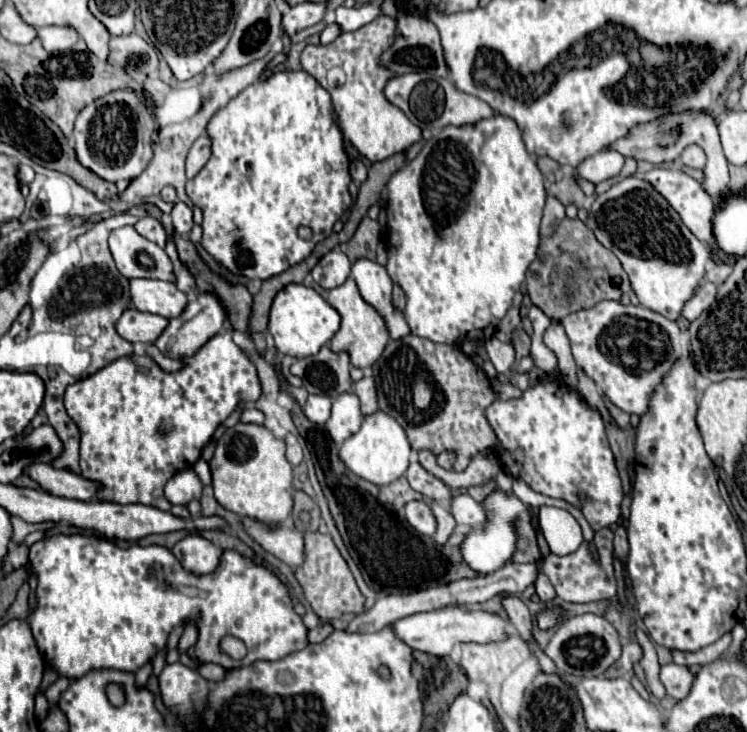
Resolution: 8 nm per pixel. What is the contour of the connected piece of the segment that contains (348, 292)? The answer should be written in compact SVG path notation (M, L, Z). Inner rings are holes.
M349 277L343 285L331 289L327 301L341 315L341 329L333 335L331 349L337 351L337 353L339 351L347 351L351 355L351 365L355 365L359 369L371 367L381 357L381 353L383 353L383 349L385 349L385 345L389 341L389 333L387 333L383 317L379 315L379 311L375 307L371 307L369 303L363 301L363 297L361 297L361 293L359 293L353 277Z

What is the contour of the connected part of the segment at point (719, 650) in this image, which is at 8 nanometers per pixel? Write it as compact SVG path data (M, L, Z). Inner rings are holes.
M725 633L723 637L719 637L719 641L715 641L715 645L707 645L703 649L697 649L695 653L683 653L683 651L671 651L673 653L673 661L679 665L707 665L715 659L719 659L731 645L731 633ZM679 655L679 659L677 659Z

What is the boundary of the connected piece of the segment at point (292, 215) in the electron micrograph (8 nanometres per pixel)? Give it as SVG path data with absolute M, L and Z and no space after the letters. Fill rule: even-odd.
M279 71L273 73L269 79L259 81L255 85L249 85L243 93L239 93L227 107L219 109L217 115L209 121L207 127L209 137L213 139L213 153L207 161L207 165L193 177L187 181L187 195L191 197L191 201L203 209L203 239L201 245L221 263L225 265L231 273L235 275L245 275L247 279L259 277L259 279L269 279L273 275L283 273L285 269L289 269L291 265L307 259L313 251L313 247L323 241L325 237L331 235L333 225L341 219L341 215L349 209L351 205L351 193L349 193L349 183L351 183L351 175L349 175L349 157L345 153L345 135L341 131L341 127L337 125L335 119L335 111L331 105L331 97L329 93L307 73L307 71ZM301 225L307 225L313 229L313 237L309 241L301 239L297 235L297 229Z

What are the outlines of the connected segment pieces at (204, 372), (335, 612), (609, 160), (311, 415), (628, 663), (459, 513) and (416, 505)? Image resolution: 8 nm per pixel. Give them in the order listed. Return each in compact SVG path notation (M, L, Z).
M233 329L217 333L191 357L183 357L183 369L175 373L163 371L151 357L119 357L111 365L99 369L91 377L75 381L65 391L67 415L81 431L81 471L83 477L99 483L99 501L141 503L167 511L171 507L163 497L165 483L187 465L201 457L201 449L211 441L215 429L239 407L239 403L255 403L261 393L257 369L233 339Z
M319 531L315 533L305 533L305 561L303 565L295 567L295 579L303 587L305 599L313 607L313 611L323 619L323 621L335 621L343 613L363 613L365 611L365 597L359 591L355 577L347 565L347 561L341 557L339 549L335 547L331 535L323 535Z
M609 149L609 151L601 151L601 153L585 159L573 171L591 183L601 183L601 181L607 181L607 179L619 175L623 163L625 163L625 157L621 153Z
M309 395L307 403L303 407L303 413L311 423L325 425L325 421L329 419L329 413L331 413L331 399L323 397L323 395Z
M631 641L631 643L627 643L627 645L623 645L623 653L621 653L621 657L619 657L619 661L617 661L617 671L623 675L623 673L629 673L631 669L633 669L633 665L637 663L637 661L641 661L641 657L643 657L643 651L641 651L641 647L639 647L639 643L635 643L635 641Z
M467 493L455 495L451 499L451 515L455 517L457 525L467 525L467 527L475 527L485 521L483 507Z
M409 501L405 505L405 519L419 535L435 533L435 517L431 513L431 507L423 501Z

